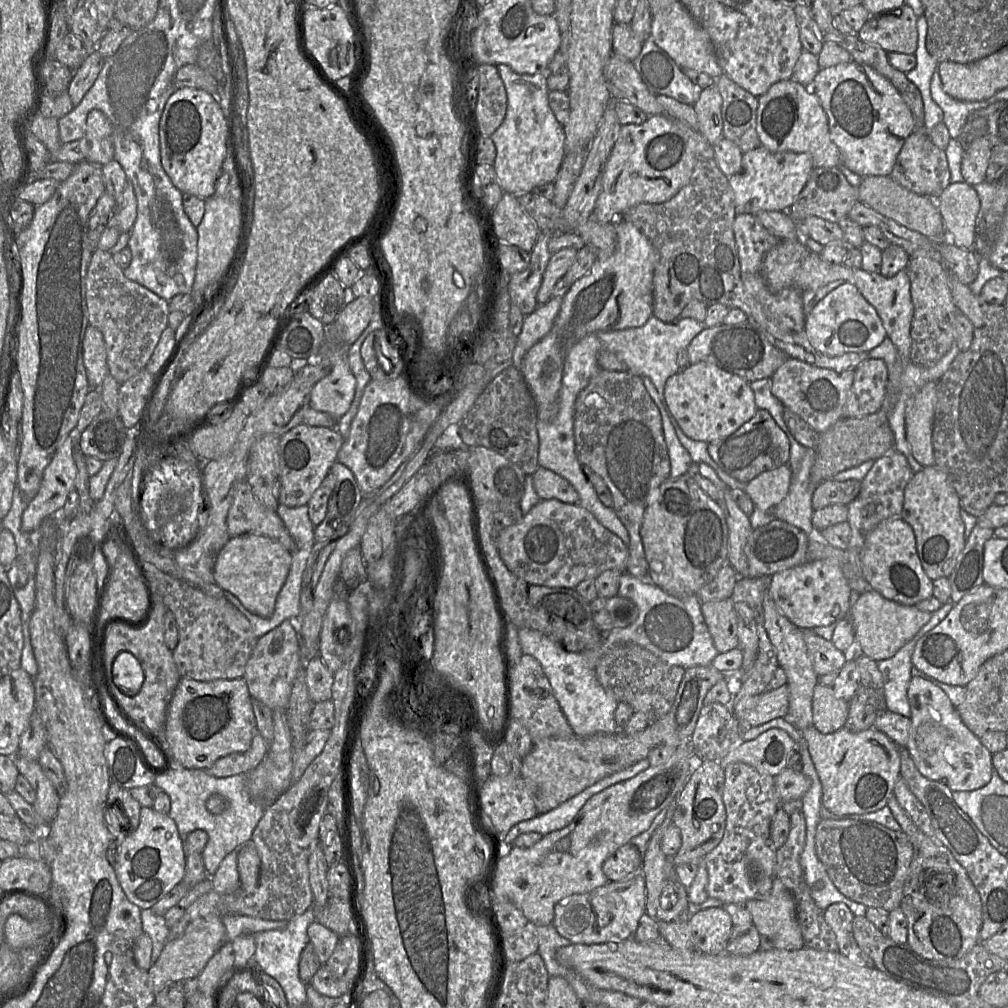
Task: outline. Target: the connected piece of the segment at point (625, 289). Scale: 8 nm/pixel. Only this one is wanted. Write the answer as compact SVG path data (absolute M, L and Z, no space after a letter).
M618 219L614 225L617 234L615 252L606 260L596 260L590 271L571 285L563 296L550 332L523 357L520 371L536 403L537 420L550 421L557 415L564 363L575 344L591 333L641 327L653 314L654 249L647 237L632 223Z

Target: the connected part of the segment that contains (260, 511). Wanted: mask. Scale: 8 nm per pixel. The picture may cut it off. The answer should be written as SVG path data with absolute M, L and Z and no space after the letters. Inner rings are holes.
M246 480L237 482L227 515L230 537L252 533L278 541L286 550L296 550L296 543L276 510L269 510L255 497Z

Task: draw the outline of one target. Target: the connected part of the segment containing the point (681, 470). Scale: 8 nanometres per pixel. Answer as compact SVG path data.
M642 377L643 384L661 414L662 428L670 460L670 477L677 478L687 473L692 464L688 451L680 443L673 425L670 422L666 408L663 406L657 390L648 377Z

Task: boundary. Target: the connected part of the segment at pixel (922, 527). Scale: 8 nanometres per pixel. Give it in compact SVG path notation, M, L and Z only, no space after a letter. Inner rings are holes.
M936 465L915 472L904 491L900 517L913 529L922 567L931 580L948 577L954 570L966 544L960 499L947 475Z

